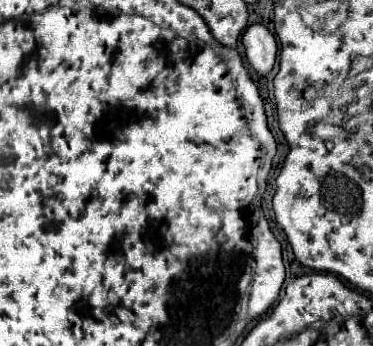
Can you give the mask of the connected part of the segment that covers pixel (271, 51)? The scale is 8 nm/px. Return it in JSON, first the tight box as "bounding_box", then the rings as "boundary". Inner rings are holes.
{"bounding_box":[243,25,277,75],"boundary":[[[251,25],[243,33],[243,45],[249,65],[261,75],[269,75],[275,65],[277,43],[265,25]]]}

